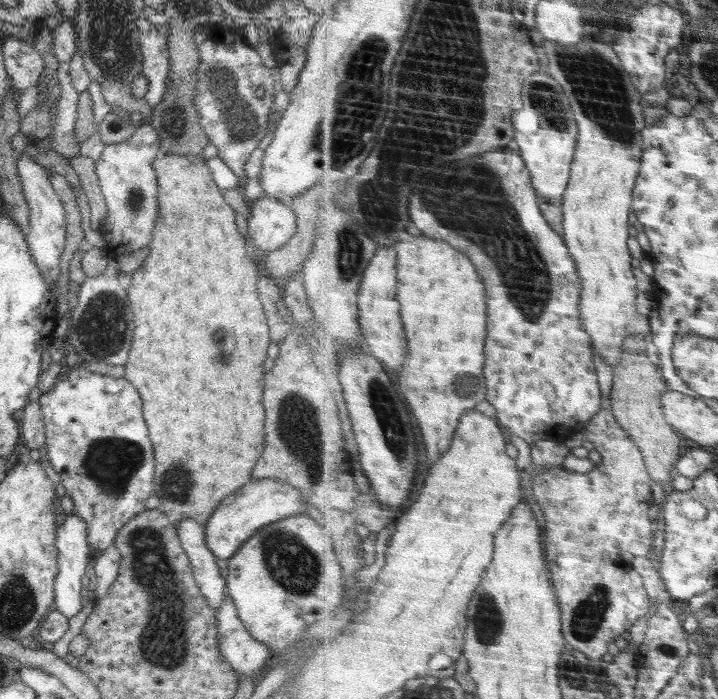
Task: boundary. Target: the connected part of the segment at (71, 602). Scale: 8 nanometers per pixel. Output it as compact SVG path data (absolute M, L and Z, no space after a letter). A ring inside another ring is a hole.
M76 513L68 516L61 516L57 524L56 542L57 548L57 569L54 583L55 603L54 608L58 609L66 618L76 616L81 610L82 597L85 595L84 587L88 580L89 557L93 555L92 548L87 541L87 524L83 518Z

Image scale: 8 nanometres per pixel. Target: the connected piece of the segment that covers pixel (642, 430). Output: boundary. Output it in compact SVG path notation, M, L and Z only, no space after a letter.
M632 335L627 338L624 360L615 368L611 400L619 423L643 450L651 477L662 486L666 482L673 482L677 465L687 448L682 445L684 435L667 421L664 414L663 396L670 392L670 386L660 366L652 364L648 358L646 348L648 344L643 336Z

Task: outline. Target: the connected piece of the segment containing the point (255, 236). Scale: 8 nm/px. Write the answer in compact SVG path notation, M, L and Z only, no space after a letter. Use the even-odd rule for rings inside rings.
M264 195L250 204L248 235L260 255L282 248L296 230L296 215L286 203Z

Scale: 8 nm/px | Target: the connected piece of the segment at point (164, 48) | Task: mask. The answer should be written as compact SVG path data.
M139 16L134 23L134 28L139 33L140 50L143 56L144 69L141 75L148 79L148 90L144 98L150 106L154 107L169 89L170 27L168 24L154 26L146 17Z

